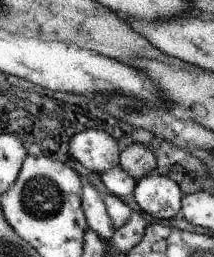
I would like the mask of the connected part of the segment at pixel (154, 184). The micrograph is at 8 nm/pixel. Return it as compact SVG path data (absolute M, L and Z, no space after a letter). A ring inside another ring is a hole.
M150 173L137 181L134 189L134 200L138 206L158 220L174 218L180 210L182 192L180 185L170 176Z

